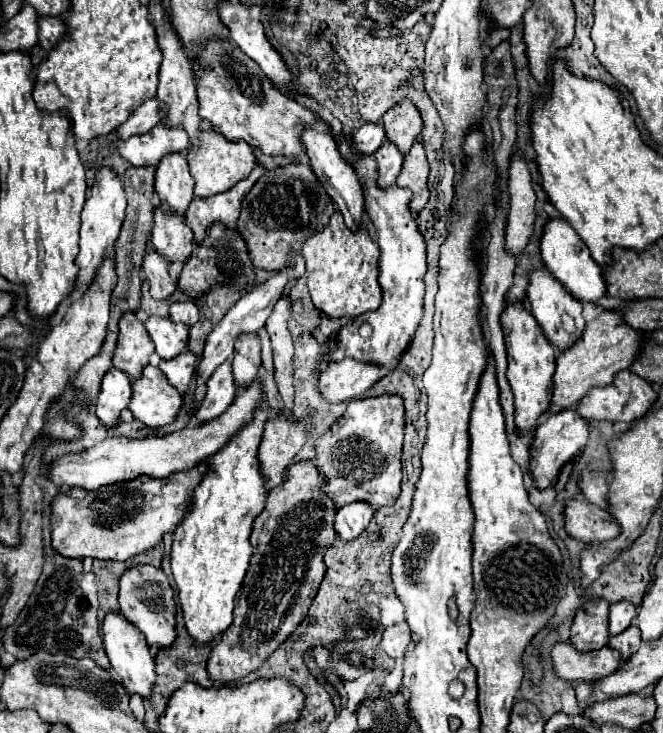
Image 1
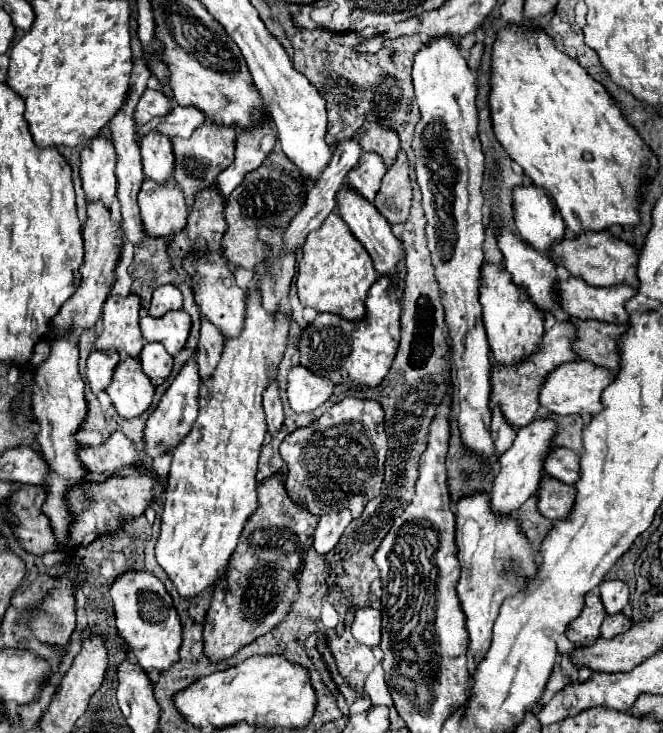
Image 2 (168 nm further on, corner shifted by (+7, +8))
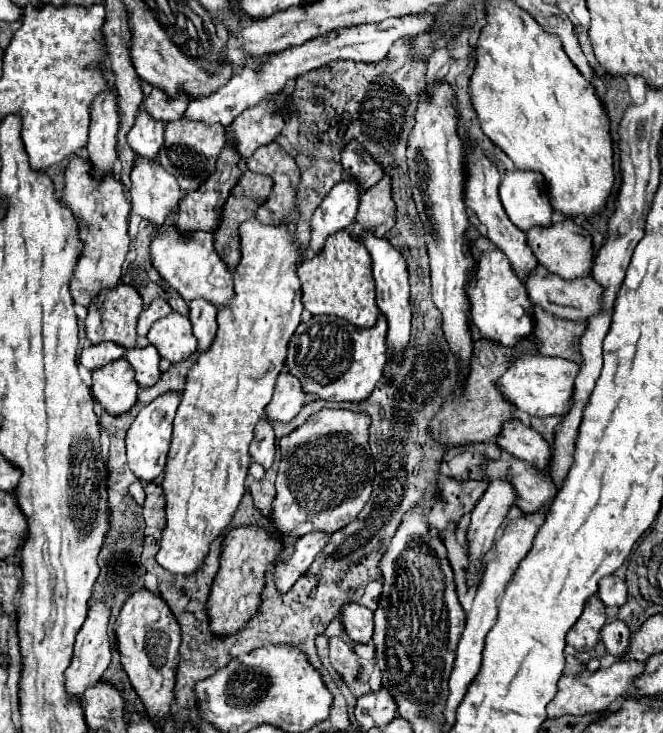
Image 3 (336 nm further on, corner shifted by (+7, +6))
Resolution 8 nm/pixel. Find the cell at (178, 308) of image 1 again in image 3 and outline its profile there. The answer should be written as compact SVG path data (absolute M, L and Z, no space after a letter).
M157 298L149 304L149 308L145 308L139 316L139 324L137 324L137 334L139 336L145 336L151 328L153 322L157 322L159 318L165 318L167 314L171 314L173 308L169 306L169 302L165 298Z

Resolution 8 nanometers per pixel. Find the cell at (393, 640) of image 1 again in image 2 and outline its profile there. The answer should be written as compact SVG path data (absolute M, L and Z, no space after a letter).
M359 608L355 612L351 634L365 646L377 646L381 642L381 614L375 608Z

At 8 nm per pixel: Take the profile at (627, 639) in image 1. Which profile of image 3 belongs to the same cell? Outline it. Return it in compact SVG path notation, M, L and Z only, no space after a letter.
M611 620L601 630L601 640L605 642L607 652L617 656L617 658L627 654L629 636L631 636L631 630L629 630L629 626L623 620Z

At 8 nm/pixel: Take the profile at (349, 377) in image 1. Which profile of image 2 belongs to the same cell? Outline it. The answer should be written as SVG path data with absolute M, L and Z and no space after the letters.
M295 366L287 376L287 400L293 412L311 412L331 398L335 384L311 374L307 368Z

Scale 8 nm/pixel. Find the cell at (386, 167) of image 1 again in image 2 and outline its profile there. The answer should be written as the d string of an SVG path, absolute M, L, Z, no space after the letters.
M369 152L361 156L359 164L347 174L347 180L343 180L343 184L355 188L355 192L359 192L361 196L367 196L367 200L373 200L385 172L387 166L383 164L383 158L379 154Z

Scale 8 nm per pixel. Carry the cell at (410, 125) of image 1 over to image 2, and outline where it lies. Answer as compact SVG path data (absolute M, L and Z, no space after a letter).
M367 122L359 132L355 134L359 144L363 144L363 152L379 152L383 156L383 162L391 166L399 152L399 138L393 130L381 128L377 122Z

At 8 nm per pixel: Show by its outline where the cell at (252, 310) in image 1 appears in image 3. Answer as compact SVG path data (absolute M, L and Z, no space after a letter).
M165 392L165 394L157 396L151 404L147 404L139 412L139 416L133 420L131 428L127 430L127 438L125 440L127 440L129 468L143 482L155 480L163 472L163 468L165 468L165 460L167 460L169 444L171 444L173 418L175 418L175 412L177 412L179 402L181 402L181 392Z

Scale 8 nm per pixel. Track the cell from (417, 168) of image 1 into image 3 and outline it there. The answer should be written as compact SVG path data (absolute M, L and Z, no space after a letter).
M385 174L373 188L363 194L363 202L359 204L359 212L355 218L355 226L351 234L357 238L359 230L375 230L375 234L385 236L395 226L395 200L391 192L391 176Z

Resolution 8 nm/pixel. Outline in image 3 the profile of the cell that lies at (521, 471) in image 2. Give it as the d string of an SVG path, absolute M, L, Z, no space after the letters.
M497 478L489 484L487 492L481 496L477 506L471 512L469 524L469 568L467 568L467 584L477 584L477 568L481 566L485 554L493 548L493 540L497 530L503 526L509 510L515 506L519 494L507 478Z

